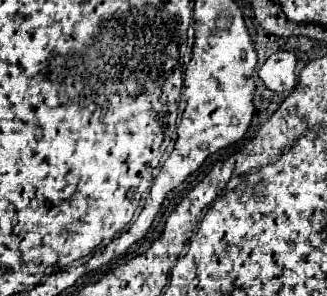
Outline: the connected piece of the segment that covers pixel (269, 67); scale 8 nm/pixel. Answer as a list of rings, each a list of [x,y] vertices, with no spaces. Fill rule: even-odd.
[[[279,51],[265,61],[259,77],[271,91],[291,91],[295,87],[295,65],[297,57],[293,51]]]

